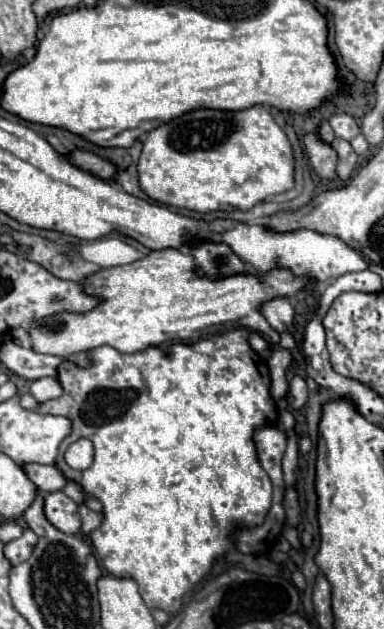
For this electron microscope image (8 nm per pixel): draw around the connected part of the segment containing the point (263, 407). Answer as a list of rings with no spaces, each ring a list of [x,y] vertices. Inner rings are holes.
[[[233,329],[225,331],[221,335],[213,335],[207,339],[199,339],[193,345],[187,343],[175,343],[169,349],[159,349],[155,345],[123,355],[119,351],[113,351],[113,347],[97,347],[89,351],[91,365],[79,367],[73,361],[63,361],[57,367],[57,381],[63,387],[63,395],[57,399],[49,399],[39,405],[39,413],[51,413],[51,415],[65,415],[73,423],[73,433],[59,445],[57,455],[57,469],[69,479],[79,483],[87,495],[99,499],[103,503],[103,523],[89,533],[89,539],[95,549],[95,557],[103,563],[107,573],[115,577],[133,577],[139,583],[139,593],[149,609],[163,609],[165,613],[177,613],[181,609],[183,595],[193,589],[209,571],[217,555],[225,553],[227,547],[231,547],[231,533],[237,527],[255,527],[261,525],[267,509],[271,507],[271,479],[265,473],[265,469],[259,465],[255,443],[253,443],[253,431],[259,425],[273,425],[277,421],[277,407],[269,395],[269,369],[267,363],[263,363],[261,355],[255,353],[249,345],[249,329]],[[77,439],[89,439],[95,445],[95,461],[85,471],[75,471],[63,461],[65,449],[75,443]]]

